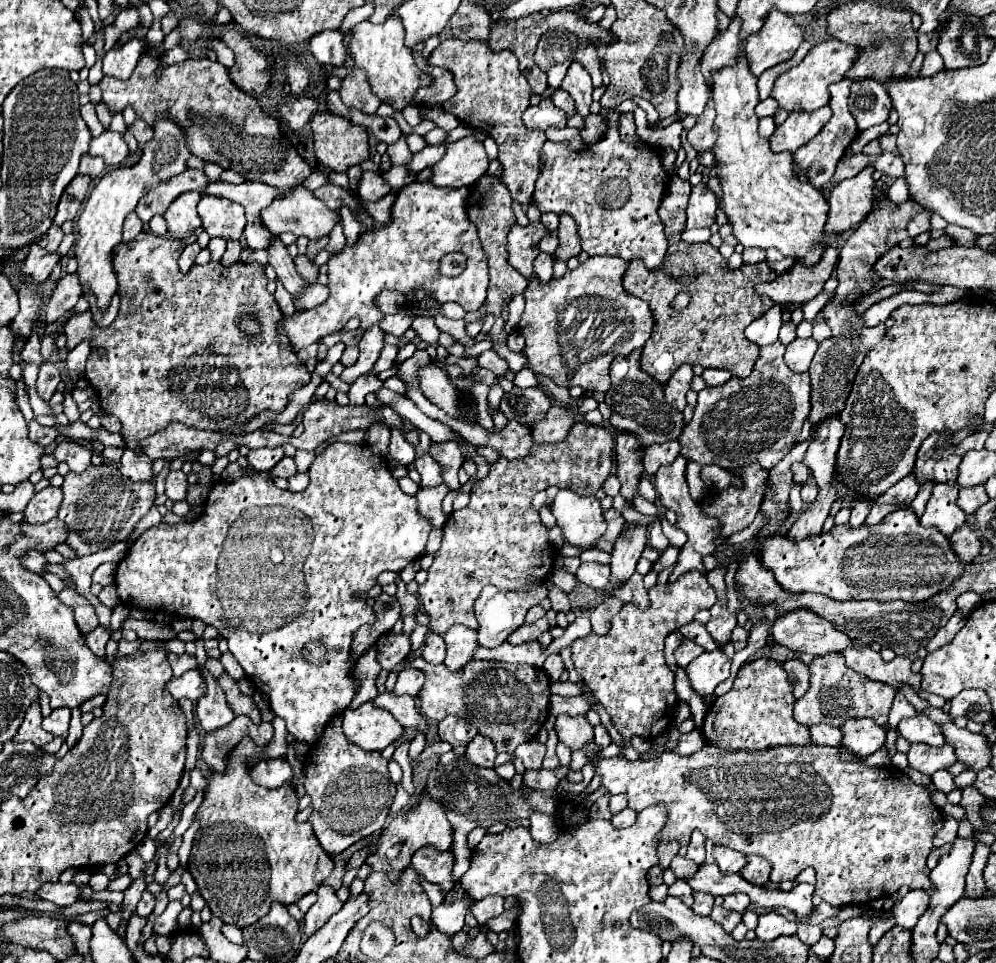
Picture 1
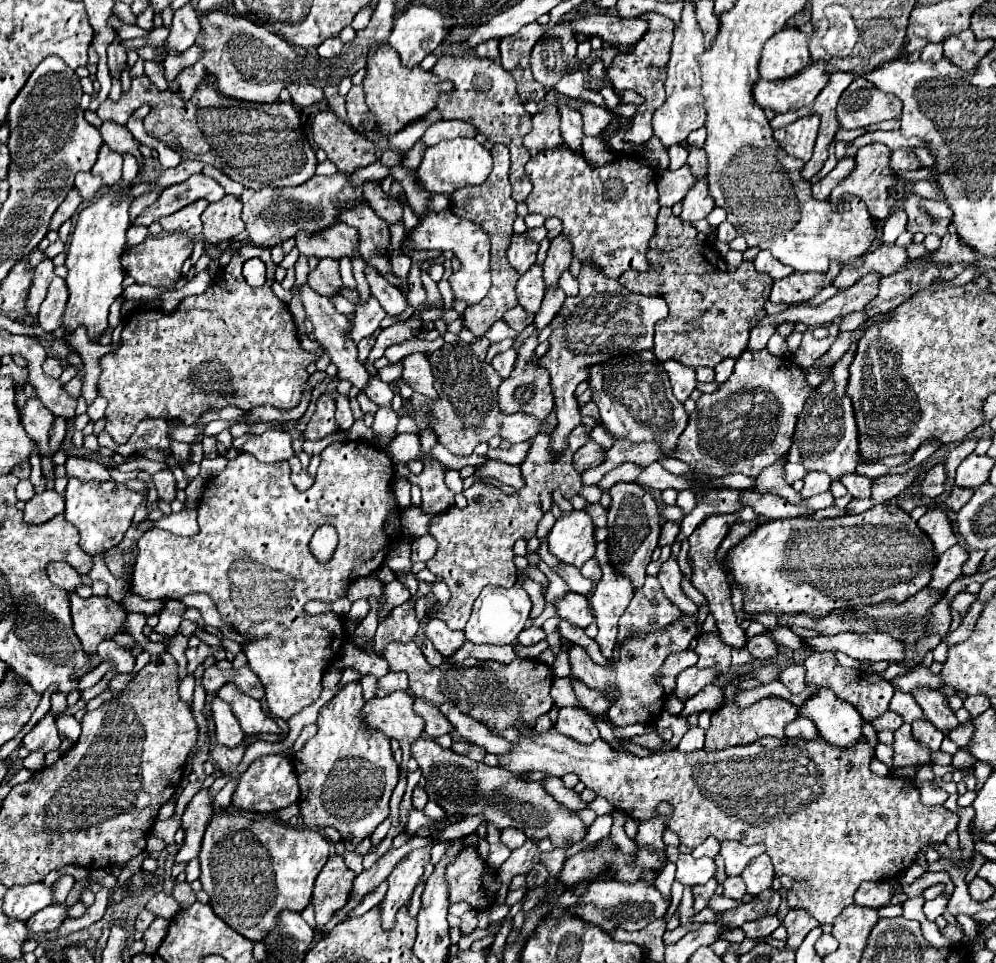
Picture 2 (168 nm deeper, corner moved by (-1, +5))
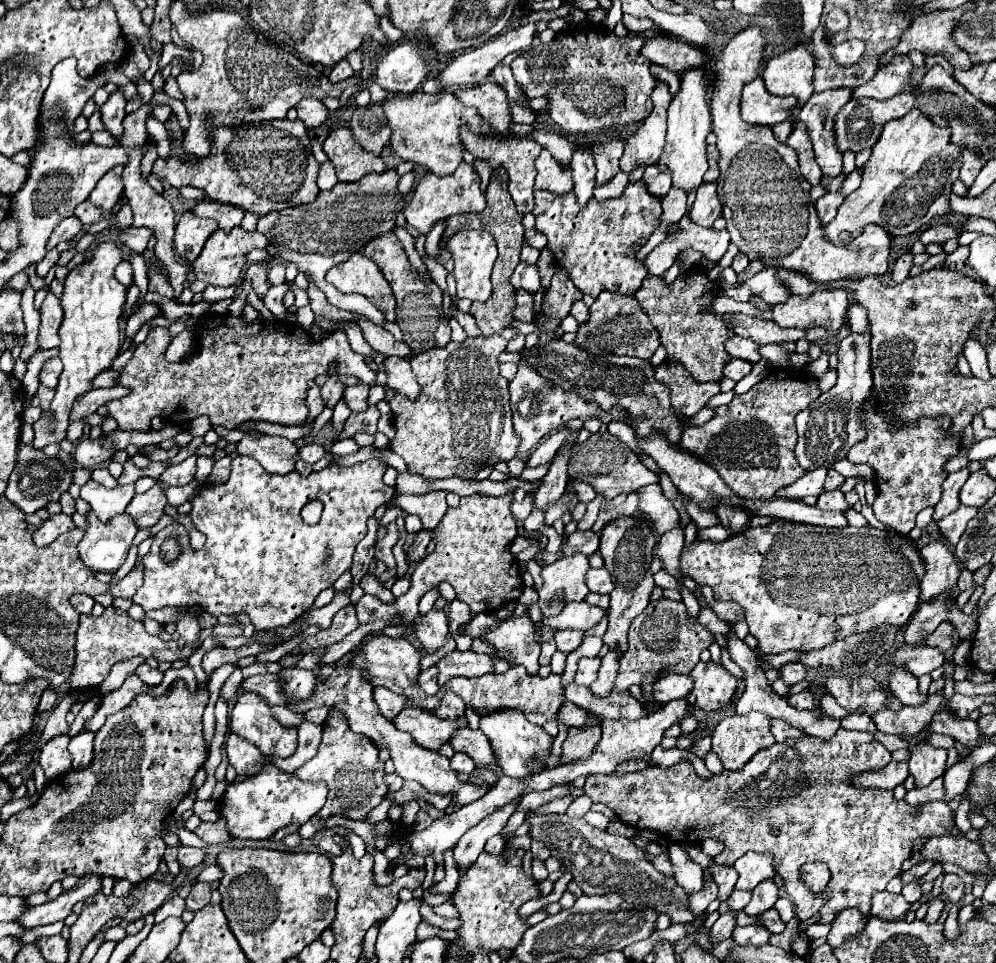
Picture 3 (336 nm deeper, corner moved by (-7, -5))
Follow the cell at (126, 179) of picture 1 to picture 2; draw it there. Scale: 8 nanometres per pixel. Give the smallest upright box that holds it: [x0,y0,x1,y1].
[62,188,132,342]

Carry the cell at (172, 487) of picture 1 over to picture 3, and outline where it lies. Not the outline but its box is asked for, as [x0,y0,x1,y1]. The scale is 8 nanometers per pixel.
[126,484,168,528]

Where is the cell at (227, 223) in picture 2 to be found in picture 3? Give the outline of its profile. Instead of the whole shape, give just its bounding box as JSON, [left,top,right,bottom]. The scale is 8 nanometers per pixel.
[190,226,270,292]

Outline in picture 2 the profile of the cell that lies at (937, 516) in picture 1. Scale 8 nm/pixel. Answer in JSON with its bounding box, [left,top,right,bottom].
[918,508,958,556]

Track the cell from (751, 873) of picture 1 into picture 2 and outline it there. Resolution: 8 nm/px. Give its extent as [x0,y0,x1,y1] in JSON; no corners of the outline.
[742,854,774,896]

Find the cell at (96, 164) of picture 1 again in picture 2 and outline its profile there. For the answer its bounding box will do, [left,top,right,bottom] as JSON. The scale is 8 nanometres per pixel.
[74,172,102,202]

